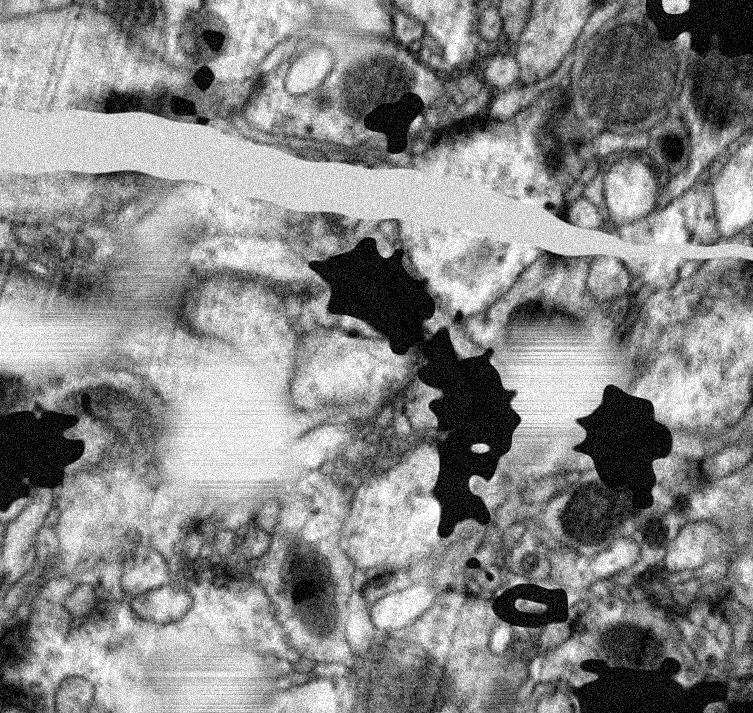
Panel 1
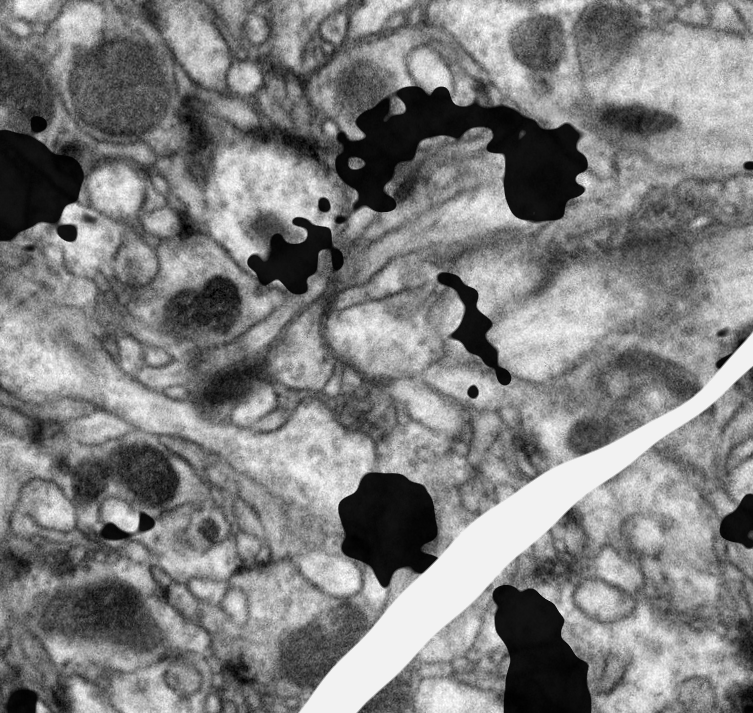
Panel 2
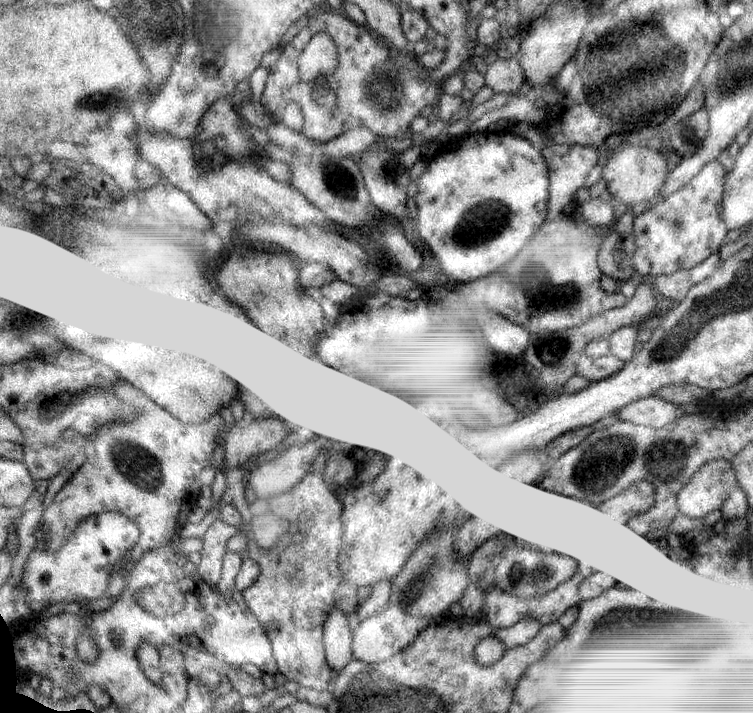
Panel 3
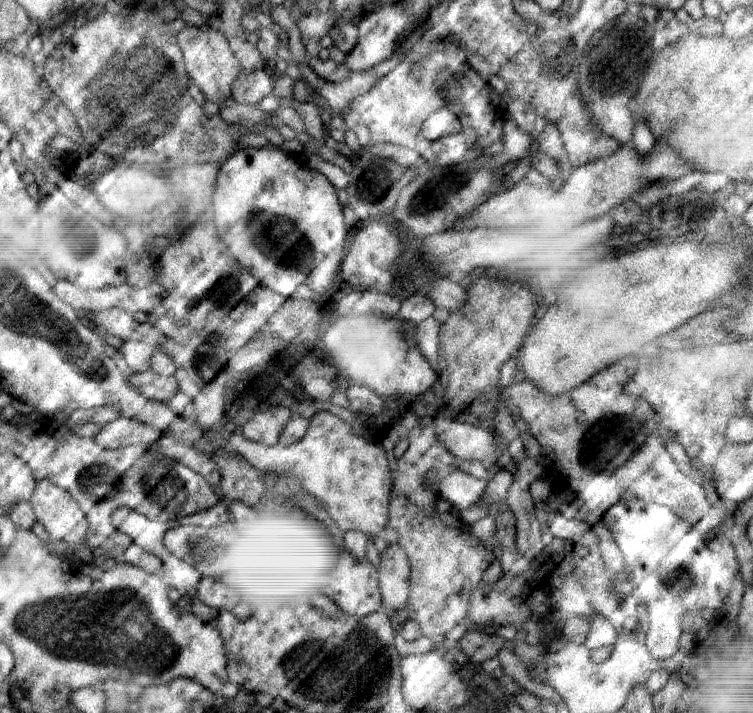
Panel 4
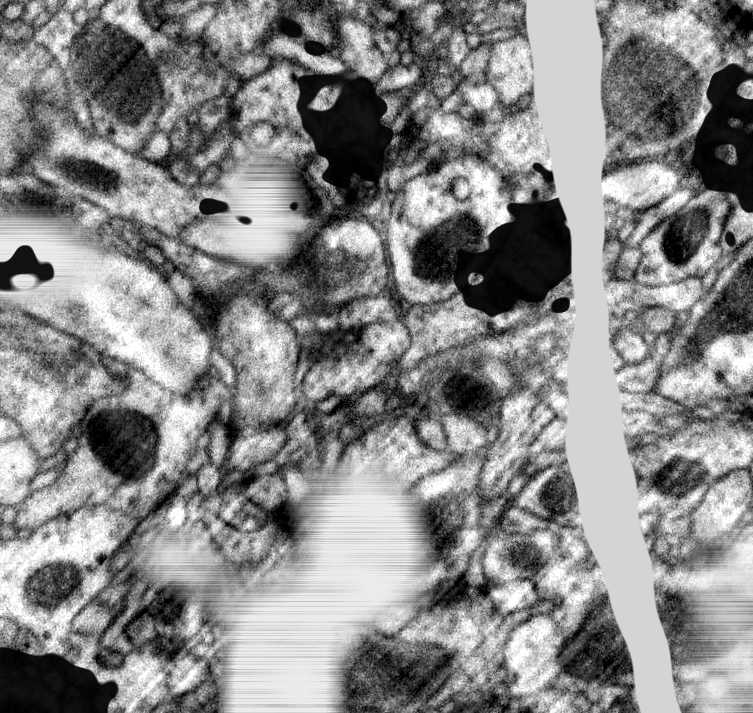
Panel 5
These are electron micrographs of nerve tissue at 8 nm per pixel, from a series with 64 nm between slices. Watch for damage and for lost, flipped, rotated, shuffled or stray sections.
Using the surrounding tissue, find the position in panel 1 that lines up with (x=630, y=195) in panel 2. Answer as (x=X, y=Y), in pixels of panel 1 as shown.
(x=104, y=240)

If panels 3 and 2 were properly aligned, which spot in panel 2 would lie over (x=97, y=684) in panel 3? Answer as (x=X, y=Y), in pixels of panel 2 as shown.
(x=673, y=701)

